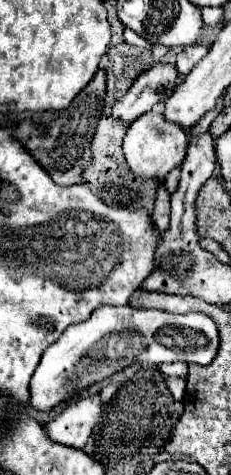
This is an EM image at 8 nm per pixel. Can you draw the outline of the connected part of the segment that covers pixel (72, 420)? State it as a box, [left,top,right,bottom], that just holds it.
[46,392,104,448]

